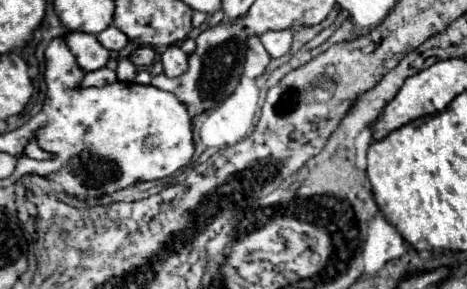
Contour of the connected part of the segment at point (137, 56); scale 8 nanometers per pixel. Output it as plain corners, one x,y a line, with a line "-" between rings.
140,47
140,49
136,49
132,53
130,59
132,59
132,63
136,67
150,67
154,63
154,59
156,59
156,53
154,53
152,47

